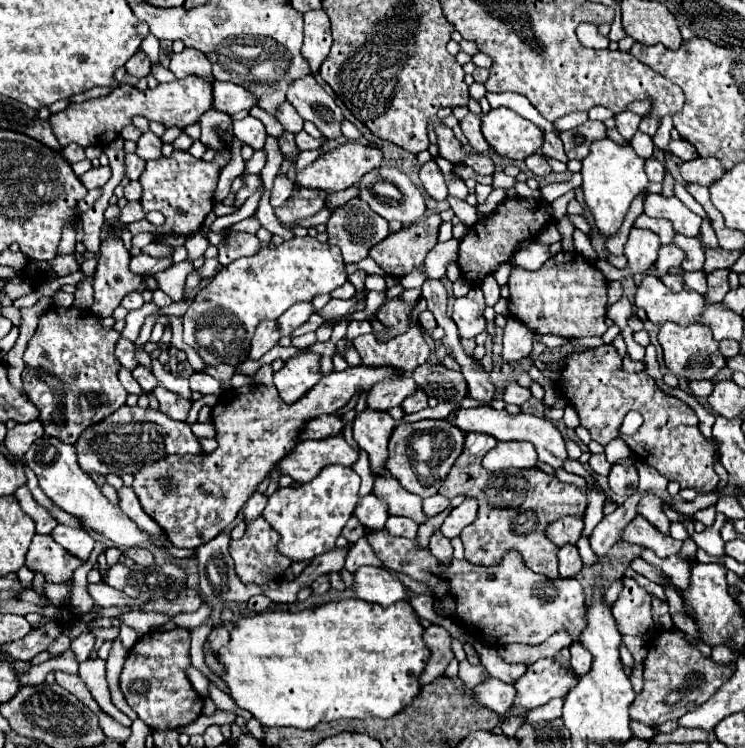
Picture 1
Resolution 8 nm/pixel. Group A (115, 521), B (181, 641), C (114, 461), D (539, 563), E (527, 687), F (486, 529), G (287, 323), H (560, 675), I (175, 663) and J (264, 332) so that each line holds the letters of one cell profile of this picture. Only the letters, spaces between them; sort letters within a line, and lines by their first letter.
A
B I
C
D F
E H
G
J

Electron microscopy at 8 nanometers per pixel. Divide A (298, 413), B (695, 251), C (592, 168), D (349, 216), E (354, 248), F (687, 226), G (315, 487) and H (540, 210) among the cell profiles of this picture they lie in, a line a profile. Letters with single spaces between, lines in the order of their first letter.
A
B
C
D E
F
G
H

